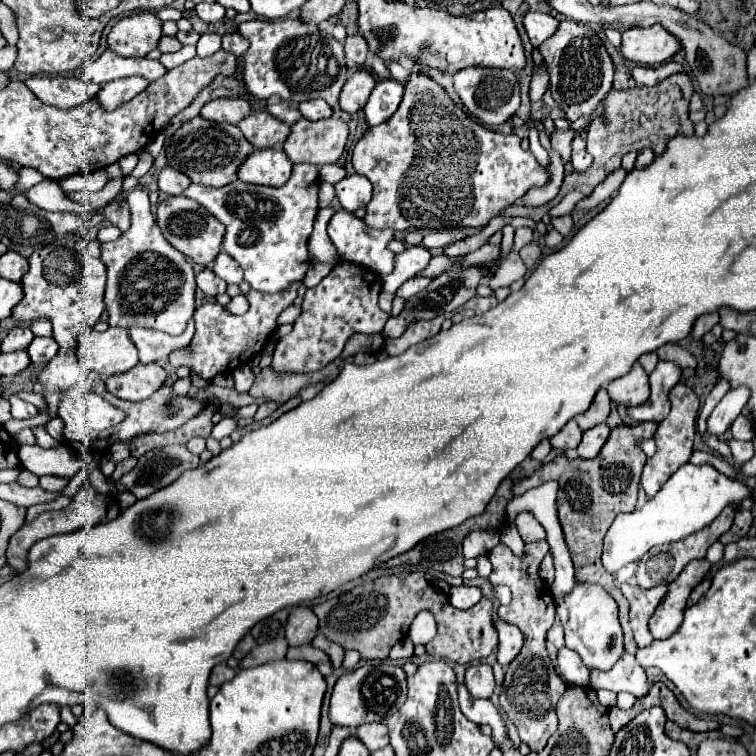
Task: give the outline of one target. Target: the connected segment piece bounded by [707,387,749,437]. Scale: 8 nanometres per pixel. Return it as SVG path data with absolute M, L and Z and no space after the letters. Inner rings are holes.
M747 387L727 391L727 395L717 403L717 407L713 409L713 413L707 419L707 435L709 437L711 435L713 437L723 437L725 431L731 427L731 423L741 413L741 409L745 407L747 399L749 399L749 389Z

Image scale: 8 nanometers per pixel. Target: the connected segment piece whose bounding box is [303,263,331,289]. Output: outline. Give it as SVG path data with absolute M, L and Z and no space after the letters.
M315 263L315 265L311 265L309 267L309 271L307 271L307 275L305 275L305 279L303 279L303 283L305 283L305 287L309 289L309 287L315 287L319 281L323 281L323 277L327 275L331 271L331 267L327 265L321 265L321 263Z

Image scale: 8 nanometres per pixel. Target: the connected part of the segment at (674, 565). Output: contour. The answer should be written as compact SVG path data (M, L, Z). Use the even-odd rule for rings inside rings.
M727 507L711 525L707 525L705 529L701 529L699 533L695 535L689 535L681 541L675 541L675 543L667 543L667 545L659 545L659 547L653 547L651 551L647 551L647 555L643 555L643 559L639 561L639 571L637 571L637 583L639 587L643 589L651 589L655 585L661 585L661 583L671 583L677 579L677 575L681 573L681 569L693 561L693 559L703 559L709 545L715 543L725 531L729 531L731 523L733 523L733 515L735 515L735 509L733 507Z

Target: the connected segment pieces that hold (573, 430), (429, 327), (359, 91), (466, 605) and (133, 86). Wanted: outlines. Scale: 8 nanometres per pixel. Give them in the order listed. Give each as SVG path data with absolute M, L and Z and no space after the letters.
M571 419L571 421L569 421L557 435L553 435L549 441L551 441L551 445L553 445L555 449L561 449L561 451L573 455L575 449L579 447L579 443L581 443L581 435L583 435L583 431L581 431L581 429L577 427L577 423Z
M439 315L431 321L415 321L415 323L409 323L407 325L407 331L399 337L399 339L389 339L385 349L389 355L397 355L397 353L403 353L407 351L411 345L417 345L425 339L431 339L435 337L439 331L441 331L442 323L445 319L451 318L452 315Z
M355 71L355 73L347 79L347 83L345 83L343 91L341 91L341 97L339 97L341 109L347 111L347 113L357 113L357 111L361 111L361 109L363 109L363 103L365 103L365 101L369 99L369 95L371 95L375 83L377 83L377 81L375 81L375 77L373 77L371 73L367 73L367 71Z
M451 587L449 589L449 603L457 609L471 609L483 597L479 587Z
M127 77L127 79L115 79L111 83L105 83L97 95L99 105L105 111L113 111L115 107L131 101L135 95L139 95L147 87L147 81L143 77Z

